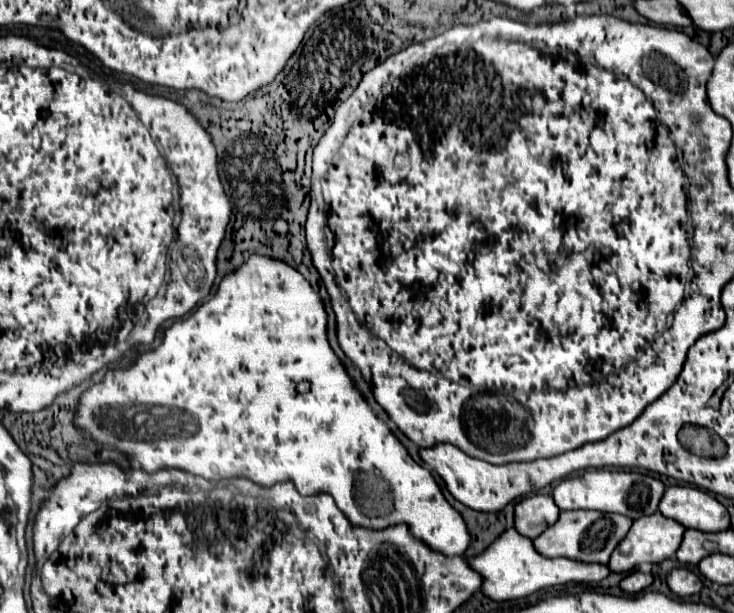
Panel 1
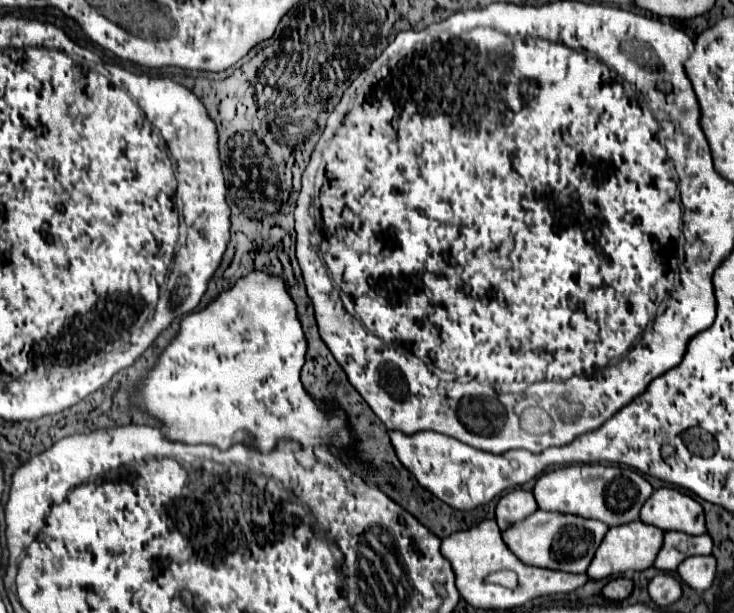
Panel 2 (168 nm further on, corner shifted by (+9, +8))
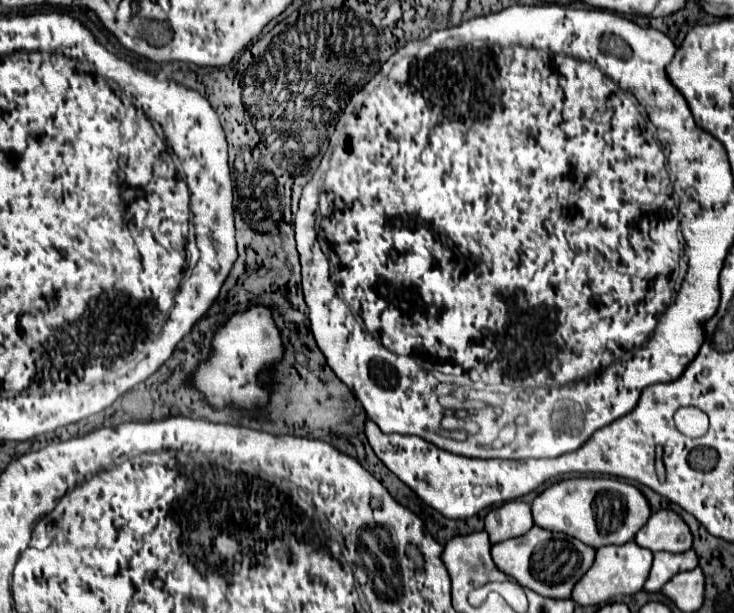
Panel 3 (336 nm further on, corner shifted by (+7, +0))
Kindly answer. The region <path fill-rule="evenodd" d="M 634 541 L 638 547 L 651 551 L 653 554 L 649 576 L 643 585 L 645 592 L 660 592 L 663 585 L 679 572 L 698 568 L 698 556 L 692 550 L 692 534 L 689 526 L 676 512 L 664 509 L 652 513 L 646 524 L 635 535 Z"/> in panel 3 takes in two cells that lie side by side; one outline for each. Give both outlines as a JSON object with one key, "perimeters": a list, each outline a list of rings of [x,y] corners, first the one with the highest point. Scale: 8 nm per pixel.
{"perimeters":[[[[660,510],[651,514],[649,520],[635,535],[637,546],[651,551],[674,555],[692,549],[692,534],[676,512]]],[[[692,549],[676,555],[668,552],[655,553],[643,590],[649,593],[660,592],[673,576],[694,568],[698,568],[698,556]]]]}

